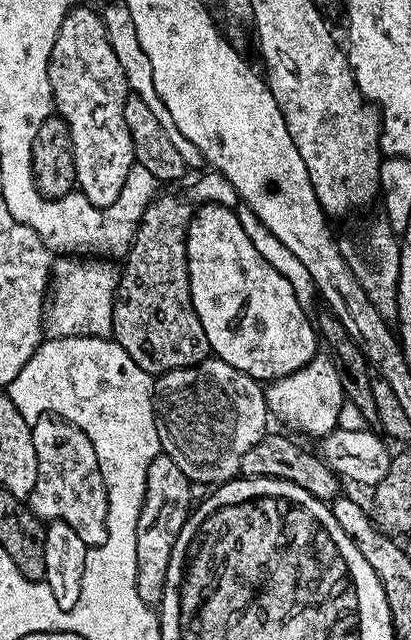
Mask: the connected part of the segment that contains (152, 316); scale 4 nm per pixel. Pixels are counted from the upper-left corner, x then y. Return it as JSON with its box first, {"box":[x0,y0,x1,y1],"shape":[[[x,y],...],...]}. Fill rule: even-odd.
{"box":[111,193,212,377],"shape":[[[160,193],[148,205],[139,228],[135,230],[131,247],[122,260],[119,284],[115,290],[111,335],[121,345],[121,349],[125,349],[125,353],[129,353],[129,357],[133,357],[133,361],[137,361],[137,365],[141,365],[141,369],[145,369],[145,373],[152,377],[161,376],[178,367],[196,367],[212,354],[209,337],[205,337],[205,329],[201,329],[201,317],[197,317],[197,309],[193,309],[193,297],[189,289],[187,230],[193,207],[184,199],[179,195]]]}

